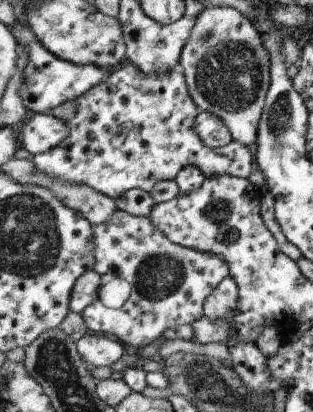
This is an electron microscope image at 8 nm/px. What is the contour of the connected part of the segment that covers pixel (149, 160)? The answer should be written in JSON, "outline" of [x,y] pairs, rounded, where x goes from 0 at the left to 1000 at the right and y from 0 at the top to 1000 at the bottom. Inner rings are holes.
{"outline":[[[431,155],[364,172],[252,240],[249,277],[217,294],[224,325],[163,367],[118,374],[105,391],[118,410],[236,447],[272,447],[297,459],[380,483],[425,456],[482,464],[508,439],[559,437],[597,403],[629,403],[661,432],[744,427],[799,434],[818,408],[815,359],[744,340],[719,359],[671,359],[623,318],[626,284],[639,277],[617,245],[588,163],[572,155],[540,180],[473,182]]]}

